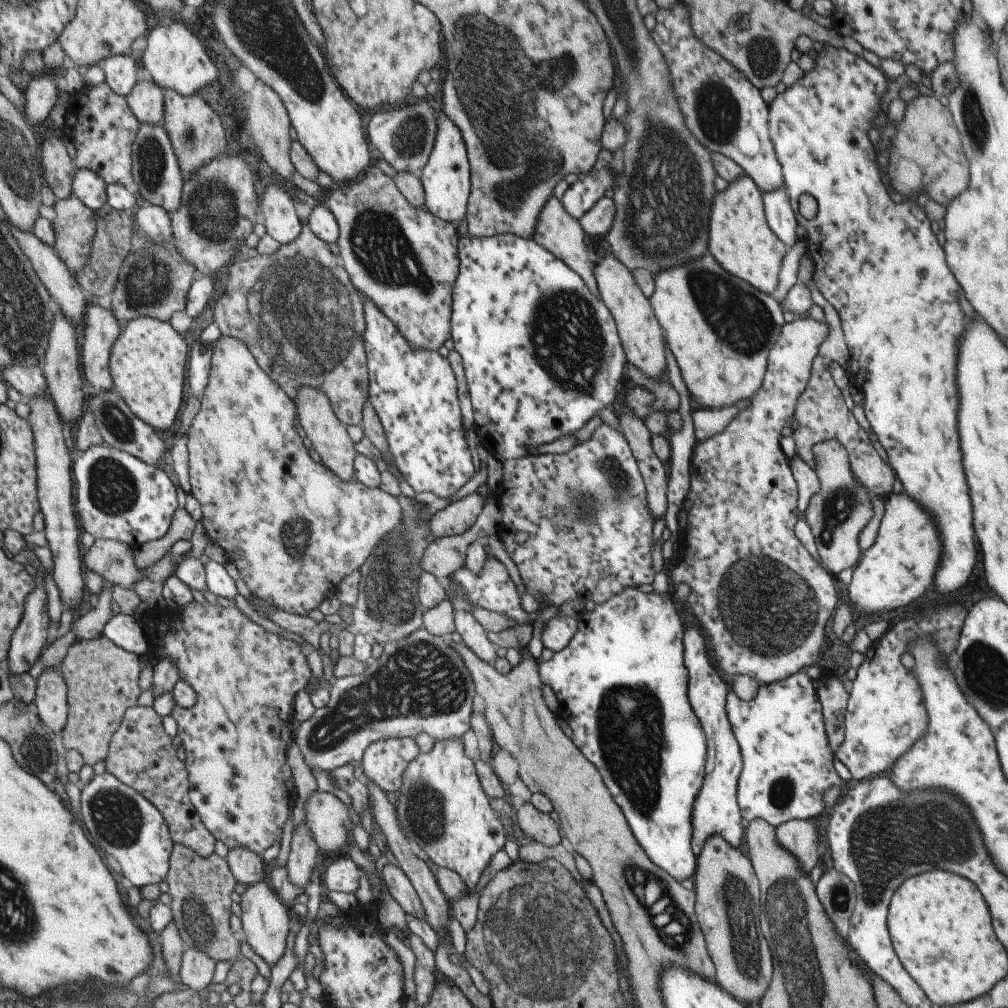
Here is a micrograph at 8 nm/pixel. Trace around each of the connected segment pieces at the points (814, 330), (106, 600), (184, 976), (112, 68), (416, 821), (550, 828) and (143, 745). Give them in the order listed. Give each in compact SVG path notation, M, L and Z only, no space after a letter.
M799 316L792 322L782 324L777 340L769 348L761 386L749 398L751 404L739 410L721 434L715 434L709 440L703 440L701 444L697 444L695 448L692 448L691 462L689 462L689 466L691 466L689 468L691 471L689 475L689 490L687 490L687 494L683 498L683 504L681 504L679 512L677 512L677 524L679 526L679 549L676 552L677 564L675 563L674 567L668 569L668 577L671 578L671 582L675 587L677 584L687 584L689 596L682 600L683 604L695 616L695 620L698 622L697 627L705 636L706 645L711 648L716 668L719 668L727 676L749 676L760 685L779 683L780 680L793 676L804 666L812 666L818 660L819 650L821 650L824 642L825 624L829 620L829 616L833 614L833 608L835 608L835 602L837 602L837 593L833 588L833 579L835 577L810 556L793 533L793 524L799 518L797 514L797 488L795 479L791 474L791 470L789 470L788 458L783 455L779 447L781 429L787 425L789 418L793 416L797 397L809 380L813 357L817 354L821 342L827 336L827 332L829 332L829 329L826 327L825 322L817 322L811 317Z
M103 588L93 609L85 610L76 621L71 623L69 630L77 639L91 640L91 638L99 636L105 622L113 618L111 589Z
M187 946L181 954L177 981L184 987L195 991L210 986L215 962L205 954L191 946Z
M130 55L109 56L109 58L100 61L99 65L103 70L104 81L119 96L127 96L140 79L135 60Z
M437 740L433 748L426 753L419 753L403 770L399 796L394 803L397 824L402 833L413 839L425 852L432 865L448 868L465 884L467 895L475 890L475 884L481 872L487 868L491 856L504 848L505 832L497 815L489 807L489 800L481 788L475 772L475 762L464 754L463 740Z
M527 801L516 810L517 824L525 834L529 834L538 843L545 846L555 846L559 844L558 824L556 824L548 814L545 814Z
M135 705L123 713L119 728L111 735L104 758L105 771L145 796L157 808L173 843L187 846L205 858L214 852L215 840L189 800L187 771L184 762L175 756L176 750L153 707Z

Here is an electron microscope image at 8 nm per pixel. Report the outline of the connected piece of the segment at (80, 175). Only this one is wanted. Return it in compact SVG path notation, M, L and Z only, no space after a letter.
M76 169L71 180L71 196L94 213L106 203L105 182L92 170Z

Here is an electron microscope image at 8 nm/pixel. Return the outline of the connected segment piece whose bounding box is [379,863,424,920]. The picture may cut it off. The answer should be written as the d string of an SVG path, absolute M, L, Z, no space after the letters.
M387 863L383 865L379 874L387 891L403 909L404 914L424 920L423 910L421 910L421 903L419 898L417 898L417 893L399 866Z

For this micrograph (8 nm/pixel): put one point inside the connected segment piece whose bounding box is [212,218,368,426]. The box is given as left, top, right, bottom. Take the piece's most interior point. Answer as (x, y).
(297, 312)

